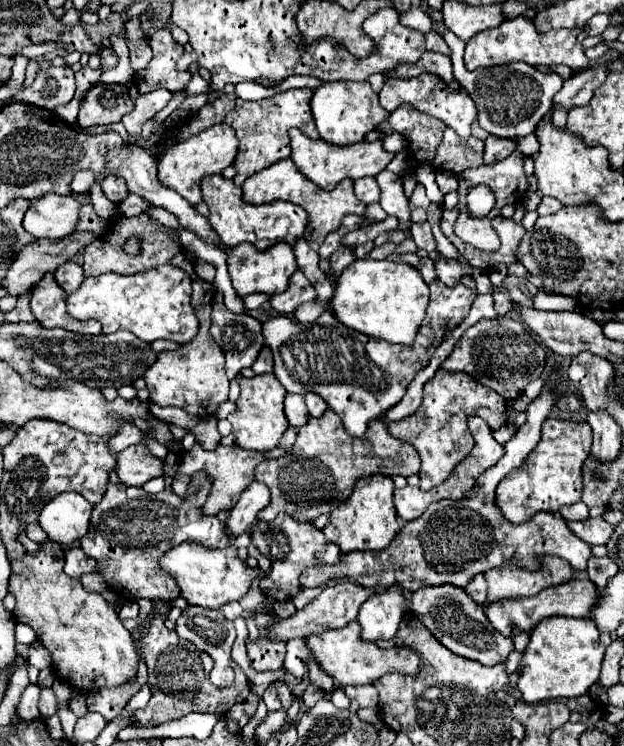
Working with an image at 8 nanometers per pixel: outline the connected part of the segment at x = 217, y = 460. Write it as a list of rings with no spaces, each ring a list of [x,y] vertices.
[[[195,443],[191,451],[185,451],[185,453],[181,455],[181,459],[179,459],[179,469],[177,469],[175,477],[173,477],[173,485],[171,485],[171,487],[173,487],[173,491],[175,491],[177,495],[183,497],[185,491],[187,491],[187,485],[189,485],[191,475],[197,473],[197,471],[209,471],[209,475],[213,477],[213,489],[211,489],[209,501],[205,503],[203,511],[205,511],[205,515],[217,515],[217,513],[223,511],[223,509],[235,507],[235,503],[239,501],[239,495],[247,489],[247,485],[249,485],[251,481],[255,481],[255,475],[253,475],[253,473],[255,473],[255,467],[257,467],[259,463],[261,463],[261,457],[259,457],[257,451],[245,451],[245,449],[237,447],[237,445],[225,447],[225,445],[221,445],[221,443],[219,443],[219,447],[215,447],[213,451],[207,451],[207,449],[199,447],[199,443]]]

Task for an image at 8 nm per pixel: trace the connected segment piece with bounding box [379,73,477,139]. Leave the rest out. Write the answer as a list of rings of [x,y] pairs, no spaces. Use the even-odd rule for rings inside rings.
[[[423,73],[423,75],[411,77],[411,79],[389,79],[389,81],[385,81],[385,85],[379,93],[379,103],[387,111],[395,111],[399,105],[409,103],[417,111],[441,119],[447,127],[451,127],[463,139],[467,139],[471,135],[471,123],[477,117],[477,107],[465,91],[449,91],[447,85],[431,73]]]

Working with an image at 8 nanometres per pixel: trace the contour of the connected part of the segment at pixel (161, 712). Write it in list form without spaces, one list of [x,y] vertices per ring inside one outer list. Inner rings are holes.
[[[153,599],[153,611],[157,613],[157,617],[153,617],[153,621],[149,625],[145,625],[143,637],[135,643],[139,657],[145,659],[145,663],[149,665],[147,685],[151,689],[151,701],[147,703],[147,707],[135,711],[135,715],[133,715],[135,717],[133,725],[137,725],[137,727],[155,727],[165,721],[181,719],[193,711],[225,715],[237,703],[241,689],[243,689],[243,699],[251,691],[245,673],[241,671],[241,667],[235,661],[231,661],[231,667],[235,671],[235,683],[229,687],[223,687],[223,689],[215,687],[209,681],[209,671],[213,669],[213,659],[205,651],[199,651],[193,643],[179,639],[177,633],[173,633],[165,627],[163,617],[169,615],[169,609],[171,609],[169,601]]]

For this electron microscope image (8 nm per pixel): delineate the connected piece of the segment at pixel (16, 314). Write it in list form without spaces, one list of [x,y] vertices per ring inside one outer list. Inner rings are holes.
[[[29,293],[21,295],[17,301],[17,307],[13,311],[5,313],[5,319],[3,319],[3,323],[21,323],[21,321],[25,321],[25,323],[35,321],[35,317],[29,309]]]

